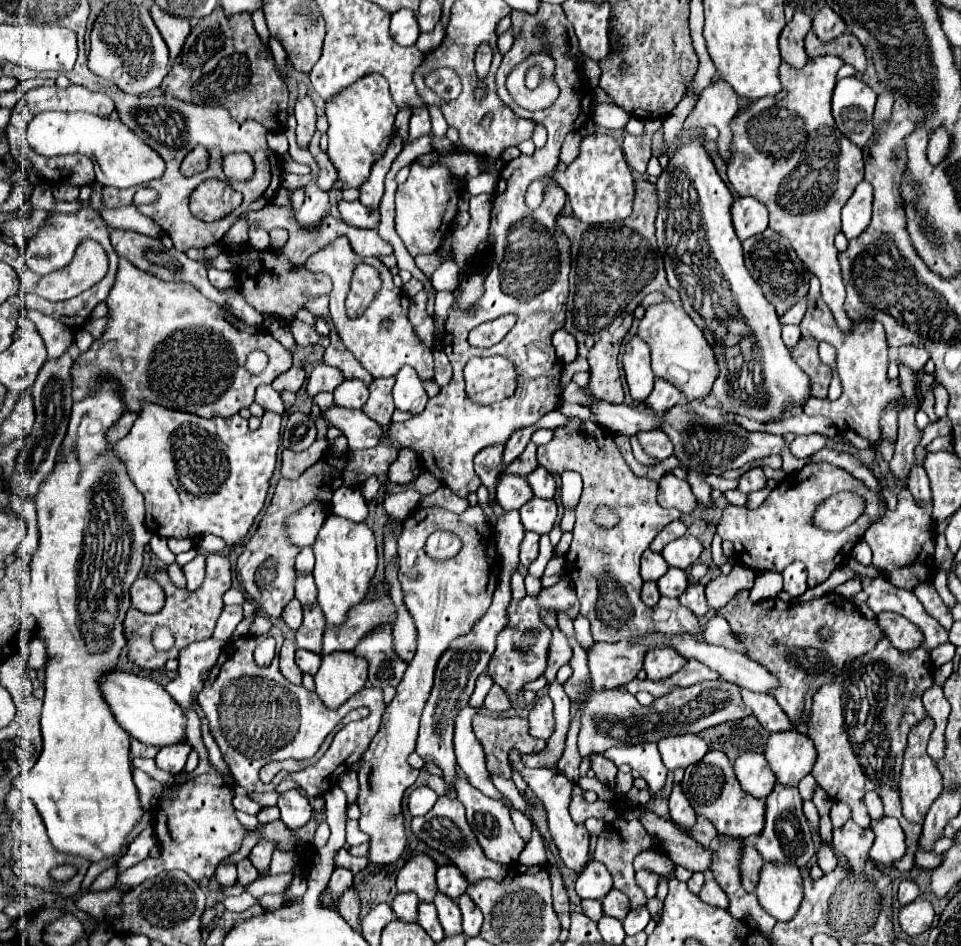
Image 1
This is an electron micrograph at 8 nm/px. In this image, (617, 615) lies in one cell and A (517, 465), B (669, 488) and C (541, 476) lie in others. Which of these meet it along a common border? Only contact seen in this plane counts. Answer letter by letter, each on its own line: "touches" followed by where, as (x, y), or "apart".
A: touches (536, 456)
B: touches (664, 506)
C: touches (547, 469)

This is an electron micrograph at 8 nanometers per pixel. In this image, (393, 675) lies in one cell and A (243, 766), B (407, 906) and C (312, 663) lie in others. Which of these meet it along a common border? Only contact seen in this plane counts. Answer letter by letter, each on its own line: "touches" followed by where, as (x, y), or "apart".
A: touches (375, 686)
B: apart
C: apart

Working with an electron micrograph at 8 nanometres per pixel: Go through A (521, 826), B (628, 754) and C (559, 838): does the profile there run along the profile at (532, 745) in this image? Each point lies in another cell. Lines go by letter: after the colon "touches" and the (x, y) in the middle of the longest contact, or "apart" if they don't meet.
A: apart
B: apart
C: touches (509, 760)

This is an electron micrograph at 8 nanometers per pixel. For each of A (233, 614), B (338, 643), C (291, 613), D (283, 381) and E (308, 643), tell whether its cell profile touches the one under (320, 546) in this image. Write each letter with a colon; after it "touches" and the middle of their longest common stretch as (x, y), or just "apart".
A: apart
B: touches (345, 616)
C: apart
D: apart
E: touches (322, 612)

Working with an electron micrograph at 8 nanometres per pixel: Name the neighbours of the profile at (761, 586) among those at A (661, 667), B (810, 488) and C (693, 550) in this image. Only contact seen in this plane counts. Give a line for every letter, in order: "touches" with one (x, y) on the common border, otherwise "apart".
A: apart
B: touches (770, 570)
C: apart

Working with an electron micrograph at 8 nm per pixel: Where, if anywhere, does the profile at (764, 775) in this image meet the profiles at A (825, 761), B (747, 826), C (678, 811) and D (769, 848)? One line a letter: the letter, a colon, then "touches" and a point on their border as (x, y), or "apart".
A: apart
B: touches (741, 787)
C: apart
D: touches (771, 790)

